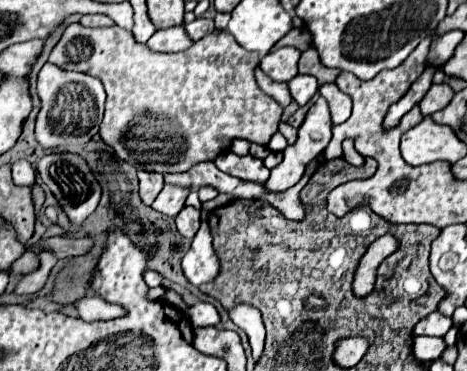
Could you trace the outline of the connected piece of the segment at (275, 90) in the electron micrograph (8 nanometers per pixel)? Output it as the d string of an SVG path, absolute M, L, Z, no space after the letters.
M257 69L257 85L267 93L267 95L271 95L281 107L287 107L289 103L291 103L291 93L289 93L289 87L287 87L287 83L275 83L273 79L269 79L265 73L261 73L259 69Z

